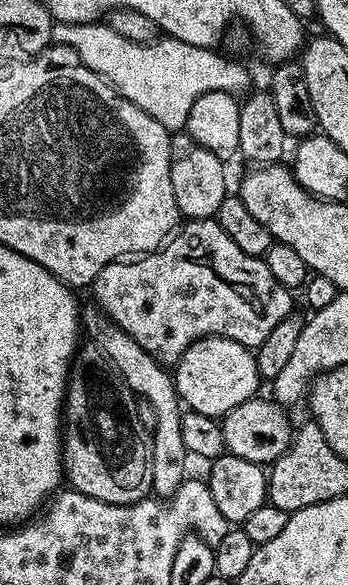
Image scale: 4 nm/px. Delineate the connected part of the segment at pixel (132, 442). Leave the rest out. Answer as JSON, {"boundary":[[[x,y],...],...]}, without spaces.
{"boundary":[[[88,342],[77,351],[72,367],[68,374],[68,390],[64,394],[64,410],[62,413],[62,451],[64,453],[64,475],[67,483],[75,491],[86,494],[90,498],[98,498],[107,504],[140,504],[143,496],[146,497],[152,491],[152,471],[150,470],[150,462],[152,461],[152,438],[146,424],[140,421],[140,412],[136,409],[137,401],[134,399],[131,390],[125,386],[123,380],[120,379],[116,369],[108,363],[108,359],[96,348],[96,345]]]}

